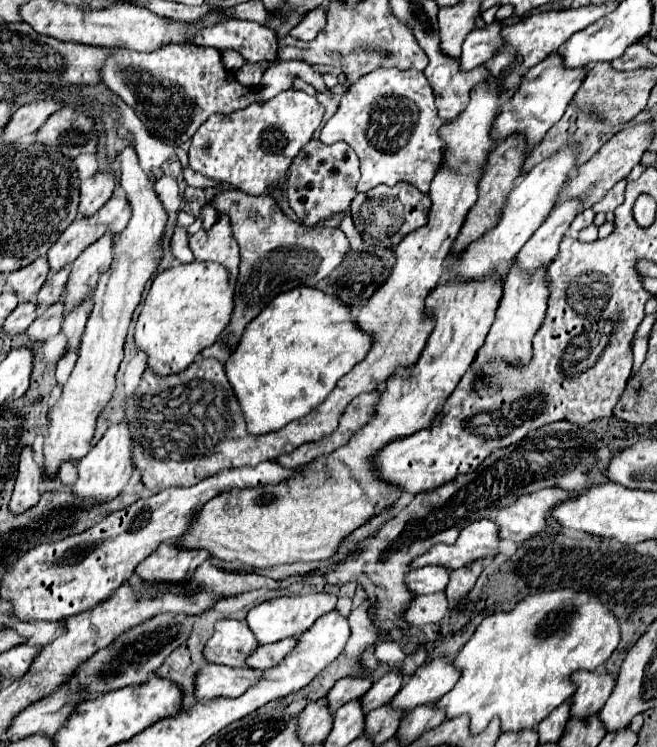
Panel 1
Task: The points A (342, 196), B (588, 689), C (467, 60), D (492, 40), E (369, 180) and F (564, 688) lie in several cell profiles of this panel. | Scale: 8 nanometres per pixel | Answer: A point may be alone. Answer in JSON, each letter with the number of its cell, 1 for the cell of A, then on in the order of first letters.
{"A":1,"B":2,"C":3,"D":3,"E":4,"F":5}

